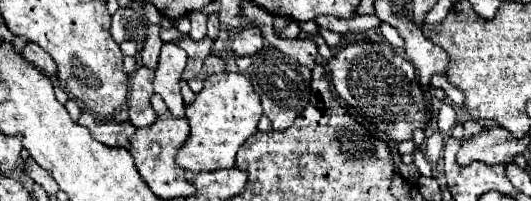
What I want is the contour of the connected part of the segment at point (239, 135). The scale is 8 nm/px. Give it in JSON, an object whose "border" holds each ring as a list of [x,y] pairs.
{"border":[[[222,72],[204,80],[204,88],[196,94],[196,100],[186,106],[186,118],[190,122],[188,142],[178,154],[178,166],[190,172],[210,172],[220,168],[232,168],[240,146],[258,132],[262,116],[262,104],[252,88],[252,82],[240,72]]]}

